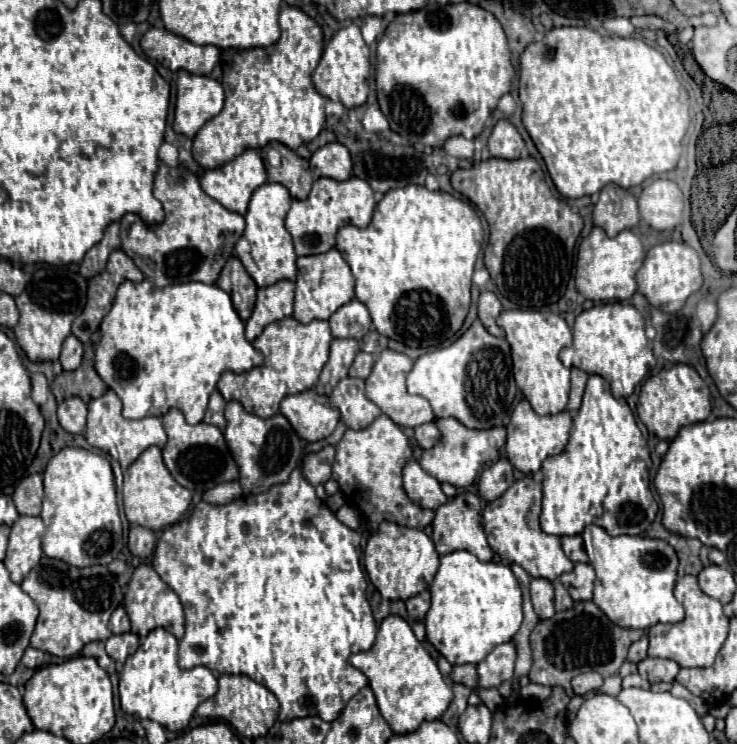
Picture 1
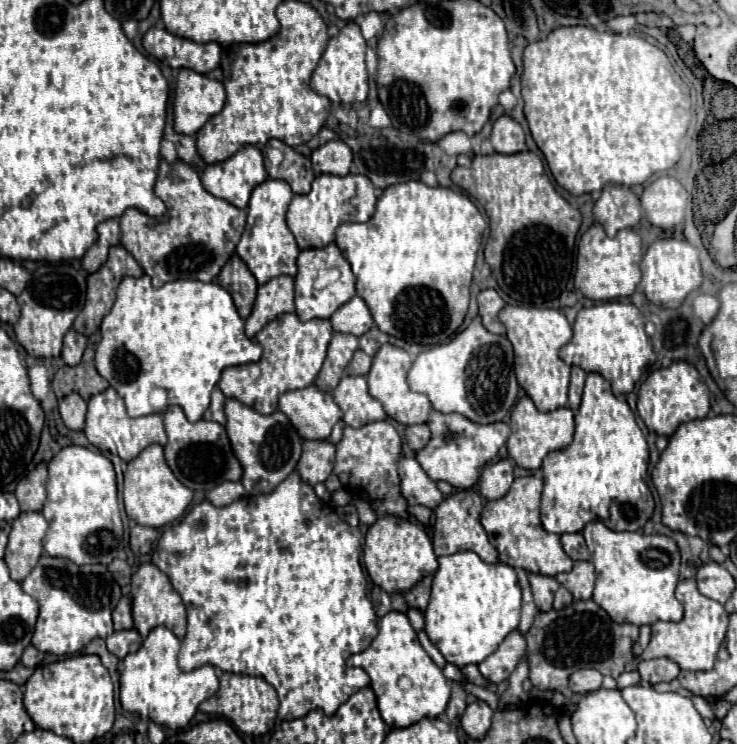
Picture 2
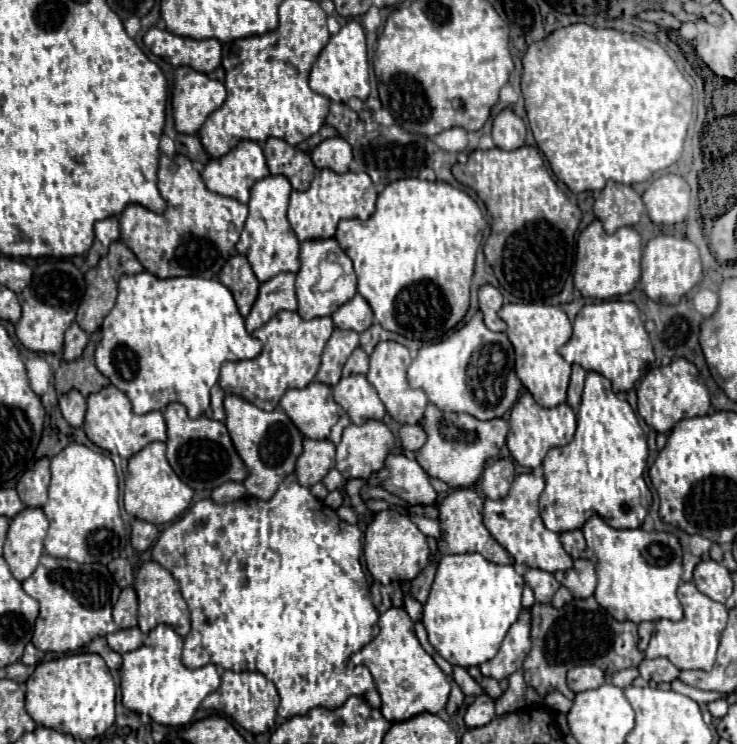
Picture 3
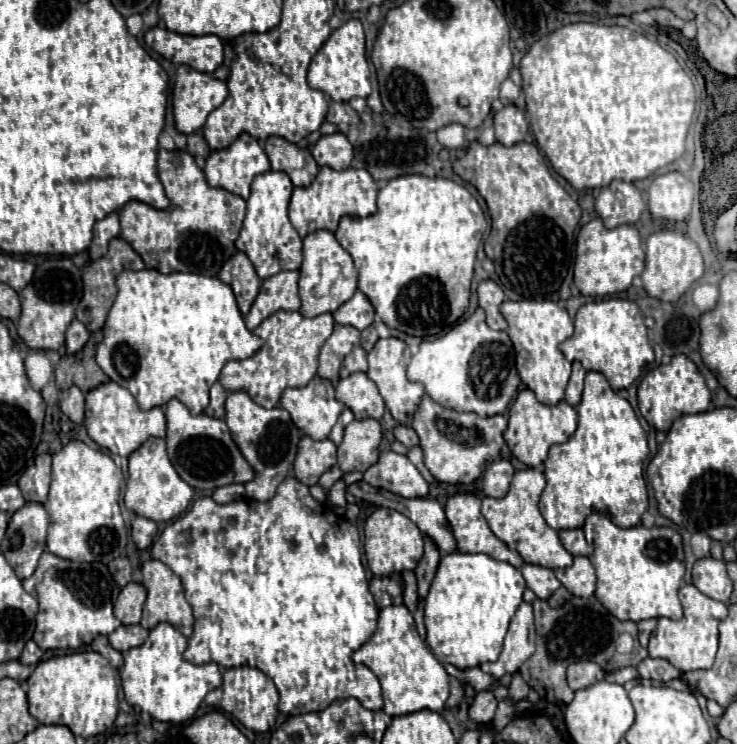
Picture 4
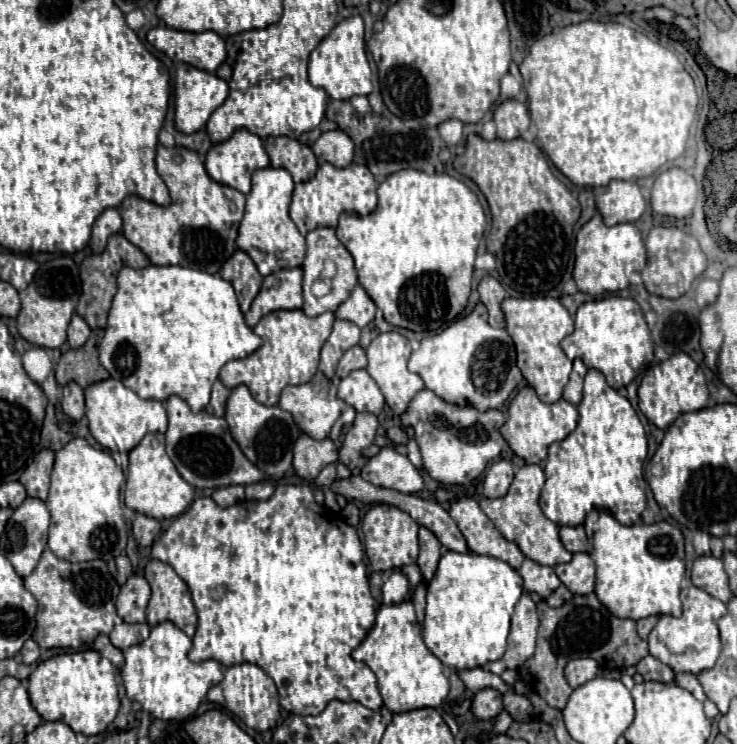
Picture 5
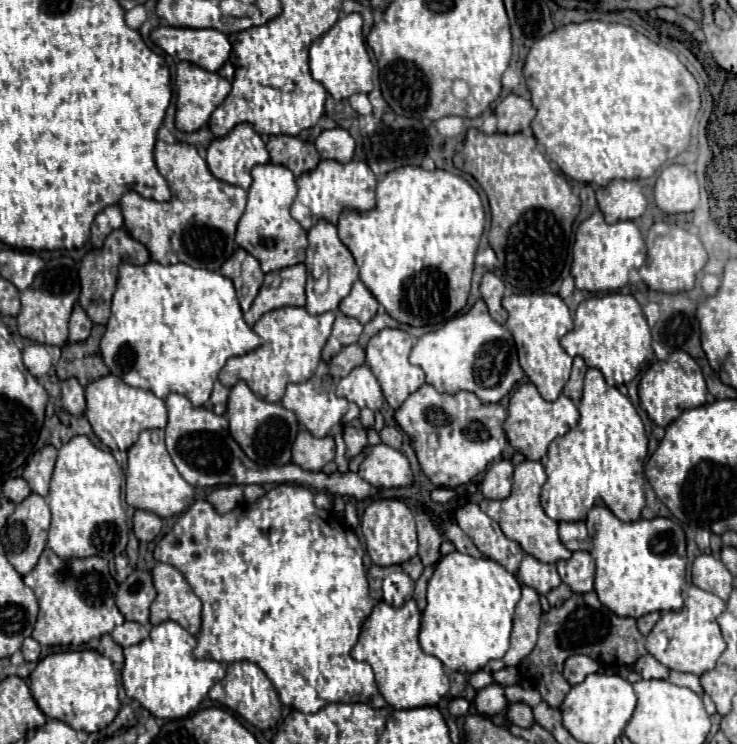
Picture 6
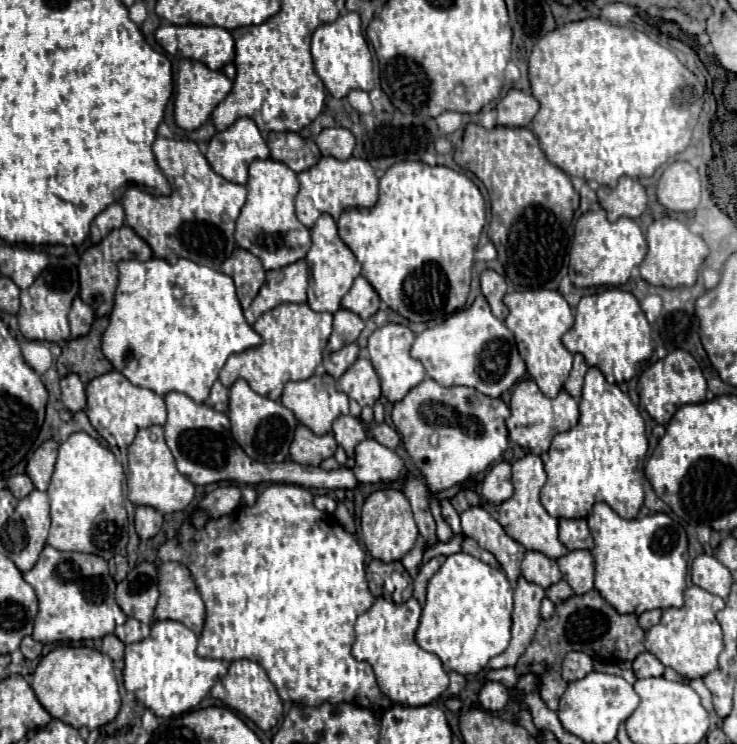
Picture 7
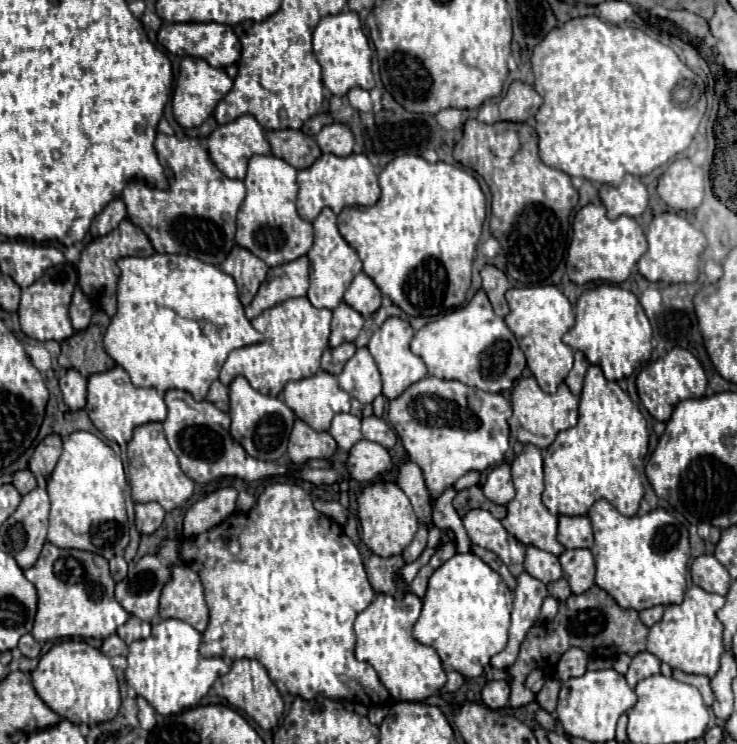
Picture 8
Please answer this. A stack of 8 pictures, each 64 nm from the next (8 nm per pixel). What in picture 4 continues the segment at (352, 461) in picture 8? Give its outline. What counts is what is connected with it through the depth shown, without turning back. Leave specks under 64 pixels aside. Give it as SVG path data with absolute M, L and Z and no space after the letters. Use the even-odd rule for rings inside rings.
M392 450L378 456L378 462L364 472L364 482L406 498L422 498L428 494L428 482L416 466Z

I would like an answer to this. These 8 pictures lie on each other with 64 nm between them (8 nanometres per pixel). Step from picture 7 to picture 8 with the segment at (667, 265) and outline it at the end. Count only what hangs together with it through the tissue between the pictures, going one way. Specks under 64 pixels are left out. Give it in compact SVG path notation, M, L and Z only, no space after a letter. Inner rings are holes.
M664 212L654 216L648 226L648 250L638 260L638 272L650 282L666 282L666 284L680 284L680 282L694 282L698 276L700 256L706 248L706 236L696 230L684 216L676 212Z

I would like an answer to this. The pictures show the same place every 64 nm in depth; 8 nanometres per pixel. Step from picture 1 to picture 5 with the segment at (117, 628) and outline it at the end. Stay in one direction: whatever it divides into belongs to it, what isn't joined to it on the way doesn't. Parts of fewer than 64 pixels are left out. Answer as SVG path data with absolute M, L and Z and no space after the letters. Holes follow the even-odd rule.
M132 574L120 588L116 598L118 616L124 622L146 622L146 606L150 600L150 584L144 576Z

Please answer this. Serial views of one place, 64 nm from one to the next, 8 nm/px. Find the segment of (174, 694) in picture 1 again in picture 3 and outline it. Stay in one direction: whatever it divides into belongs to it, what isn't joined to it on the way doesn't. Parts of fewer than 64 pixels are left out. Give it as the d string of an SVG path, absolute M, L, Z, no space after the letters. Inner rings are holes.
M158 624L148 632L146 642L124 654L122 664L122 702L126 708L148 714L158 724L184 726L192 720L200 702L220 686L220 674L214 664L202 668L186 668L180 660L184 638L178 636L168 624Z

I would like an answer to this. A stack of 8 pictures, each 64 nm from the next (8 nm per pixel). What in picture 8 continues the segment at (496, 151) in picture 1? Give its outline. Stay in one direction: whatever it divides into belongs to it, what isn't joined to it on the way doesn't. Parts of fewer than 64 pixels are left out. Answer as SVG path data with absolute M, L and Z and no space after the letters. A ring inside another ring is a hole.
M512 82L506 96L500 100L500 120L530 122L542 104L542 96L526 82Z

